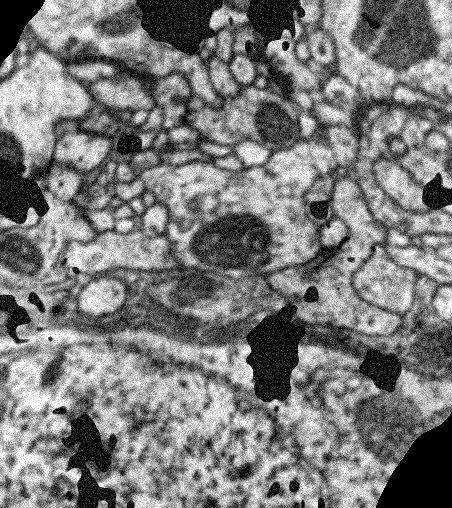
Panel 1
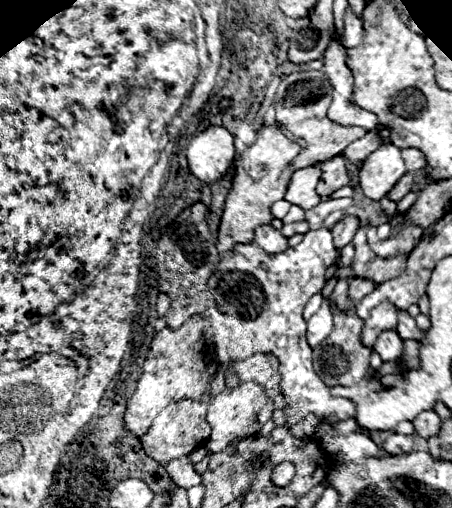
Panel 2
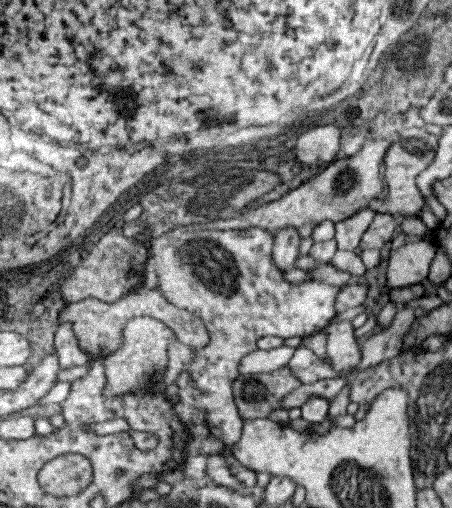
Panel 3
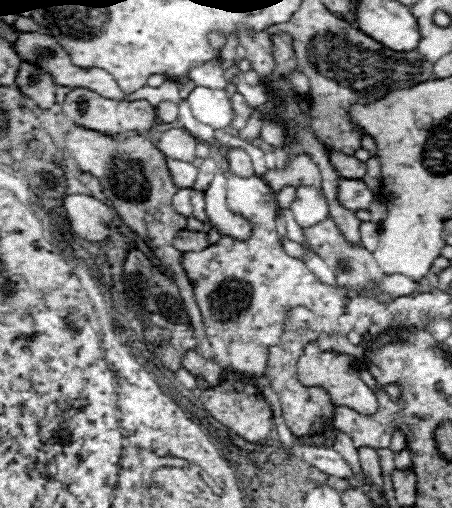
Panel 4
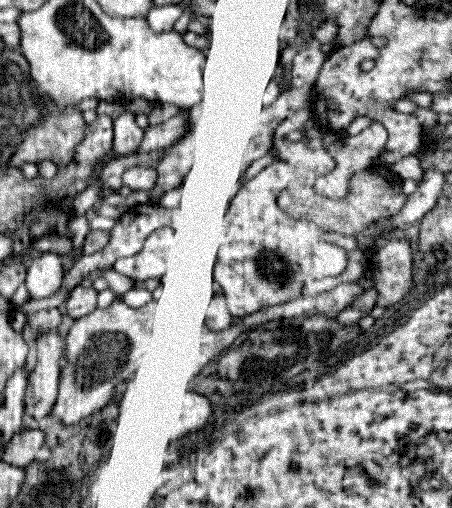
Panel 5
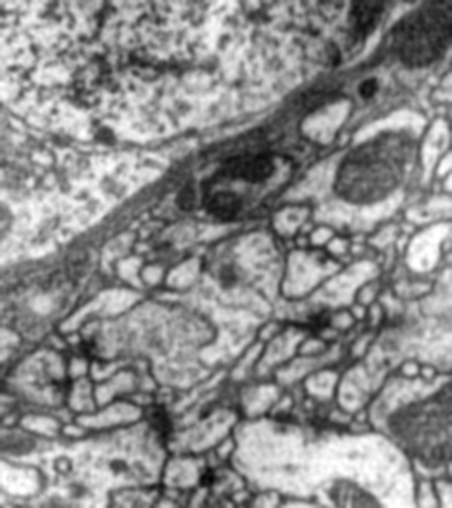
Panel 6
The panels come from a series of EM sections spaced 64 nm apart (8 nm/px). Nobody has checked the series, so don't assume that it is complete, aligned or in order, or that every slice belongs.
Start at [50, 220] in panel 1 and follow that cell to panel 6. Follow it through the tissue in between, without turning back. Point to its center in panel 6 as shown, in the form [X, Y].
[439, 139]

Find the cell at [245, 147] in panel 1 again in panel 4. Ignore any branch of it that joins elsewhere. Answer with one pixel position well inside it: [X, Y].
[319, 269]

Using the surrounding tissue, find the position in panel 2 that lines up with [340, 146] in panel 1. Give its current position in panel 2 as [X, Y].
[302, 415]

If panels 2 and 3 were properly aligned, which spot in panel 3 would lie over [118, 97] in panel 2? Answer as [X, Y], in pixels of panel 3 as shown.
[283, 61]

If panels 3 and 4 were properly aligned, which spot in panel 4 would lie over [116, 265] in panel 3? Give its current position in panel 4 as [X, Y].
[240, 396]

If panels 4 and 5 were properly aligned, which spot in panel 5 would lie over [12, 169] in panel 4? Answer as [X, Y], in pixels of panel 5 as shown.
[96, 470]

